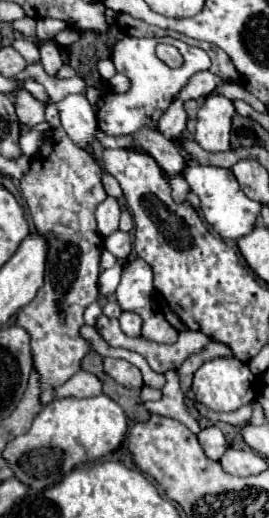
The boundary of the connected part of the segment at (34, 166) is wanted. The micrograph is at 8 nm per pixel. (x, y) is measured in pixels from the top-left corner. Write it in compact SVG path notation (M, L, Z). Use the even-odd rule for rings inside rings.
M59 126L55 138L47 138L31 156L29 172L21 178L21 194L27 202L35 232L47 240L45 282L37 296L17 314L17 324L31 336L33 364L41 374L43 404L53 400L57 386L81 370L81 360L89 352L89 344L79 338L79 328L83 326L85 306L97 300L103 238L97 232L95 208L107 198L101 174L103 170L93 156L75 146Z

